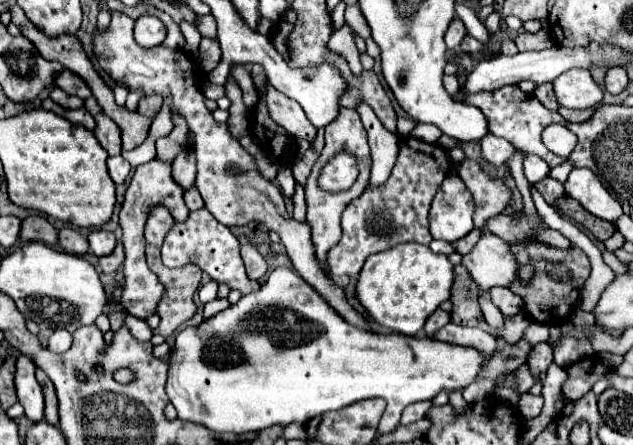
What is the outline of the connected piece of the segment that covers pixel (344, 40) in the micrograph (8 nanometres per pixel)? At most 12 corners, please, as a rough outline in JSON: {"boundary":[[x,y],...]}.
{"boundary":[[348,25],[334,31],[328,49],[342,53],[358,77],[362,63]]}

